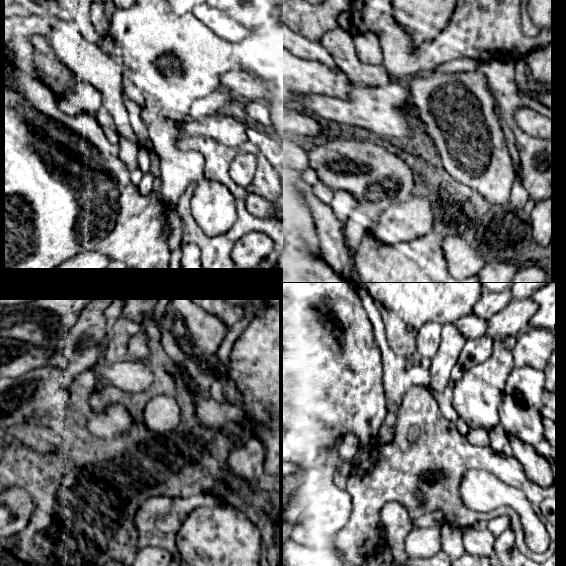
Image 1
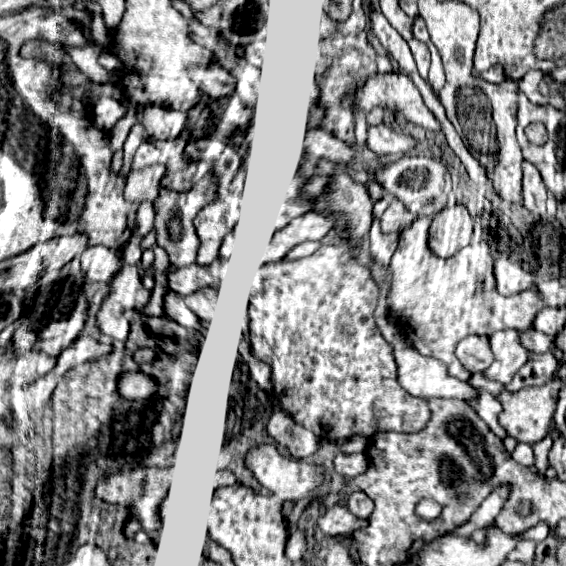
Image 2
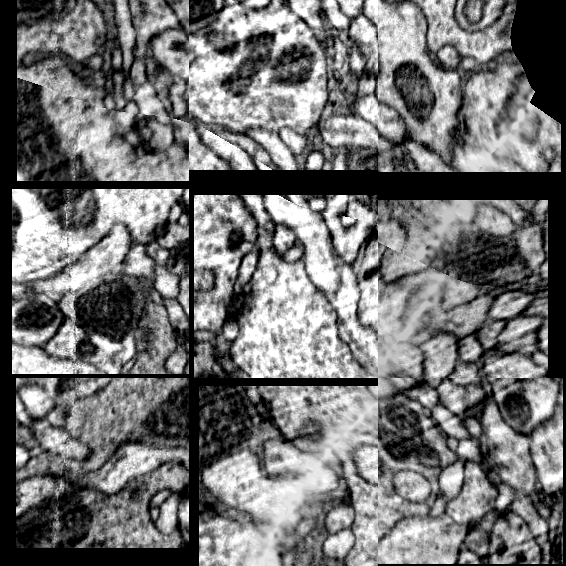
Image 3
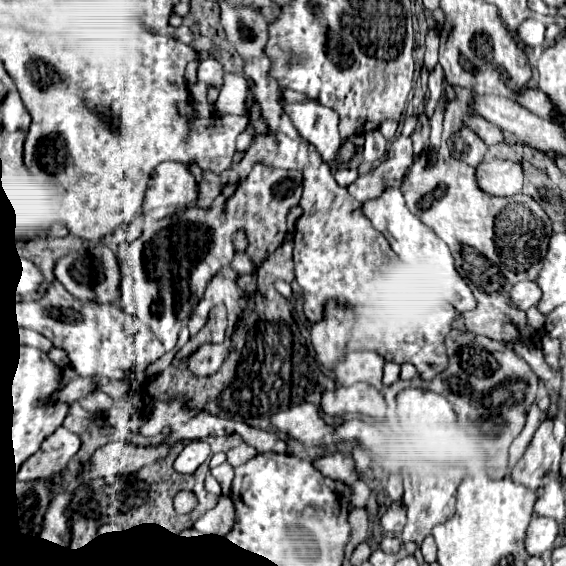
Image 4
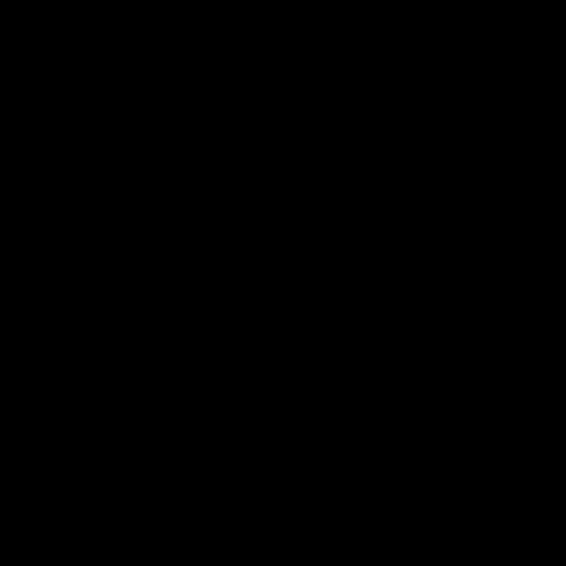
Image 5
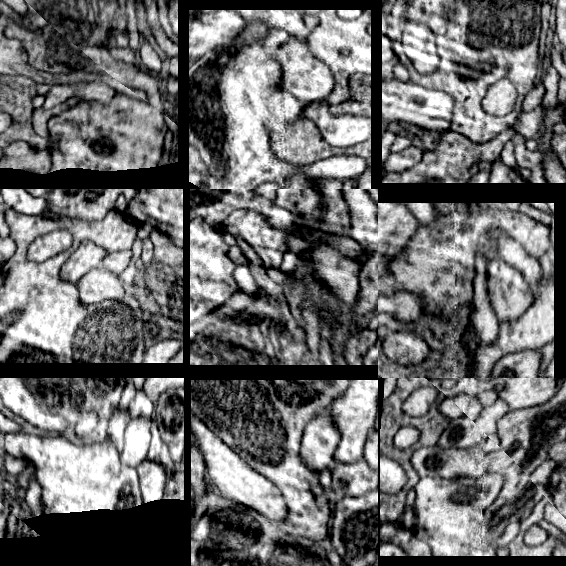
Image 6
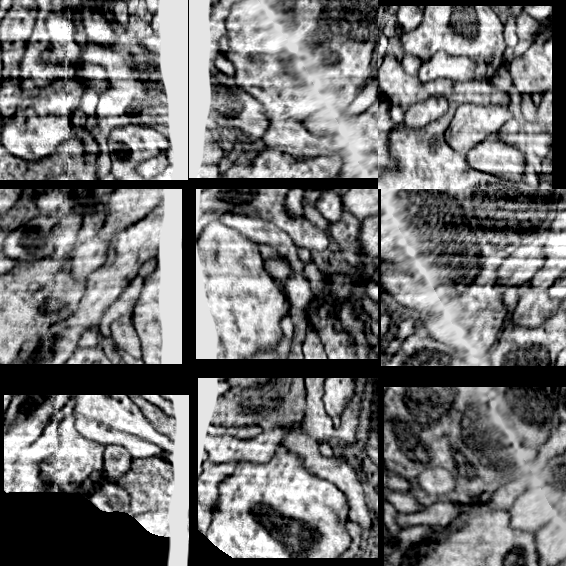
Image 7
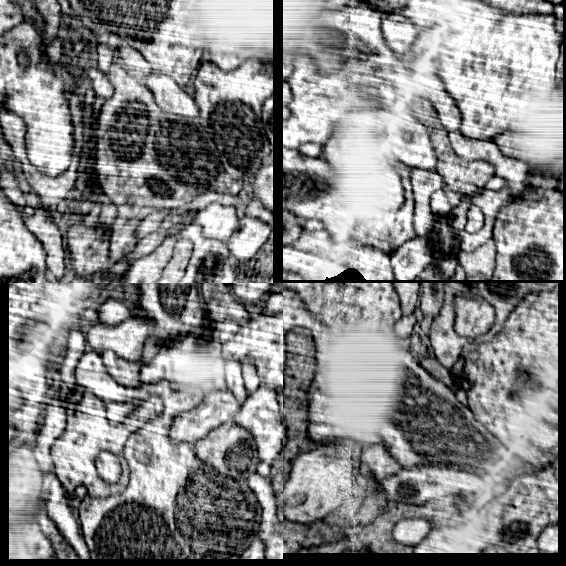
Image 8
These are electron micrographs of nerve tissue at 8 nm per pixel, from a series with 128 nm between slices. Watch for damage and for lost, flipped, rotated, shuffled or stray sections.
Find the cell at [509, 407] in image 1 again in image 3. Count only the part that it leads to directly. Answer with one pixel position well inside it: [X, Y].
[522, 405]

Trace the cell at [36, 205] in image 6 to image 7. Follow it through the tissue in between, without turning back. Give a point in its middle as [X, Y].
[441, 66]

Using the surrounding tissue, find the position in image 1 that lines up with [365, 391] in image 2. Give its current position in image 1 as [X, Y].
[357, 376]

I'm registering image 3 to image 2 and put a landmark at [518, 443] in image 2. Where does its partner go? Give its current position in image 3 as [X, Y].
[458, 436]

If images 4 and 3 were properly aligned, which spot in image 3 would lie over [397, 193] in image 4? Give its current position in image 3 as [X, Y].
[341, 260]

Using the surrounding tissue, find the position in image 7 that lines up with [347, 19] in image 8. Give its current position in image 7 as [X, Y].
[57, 236]

